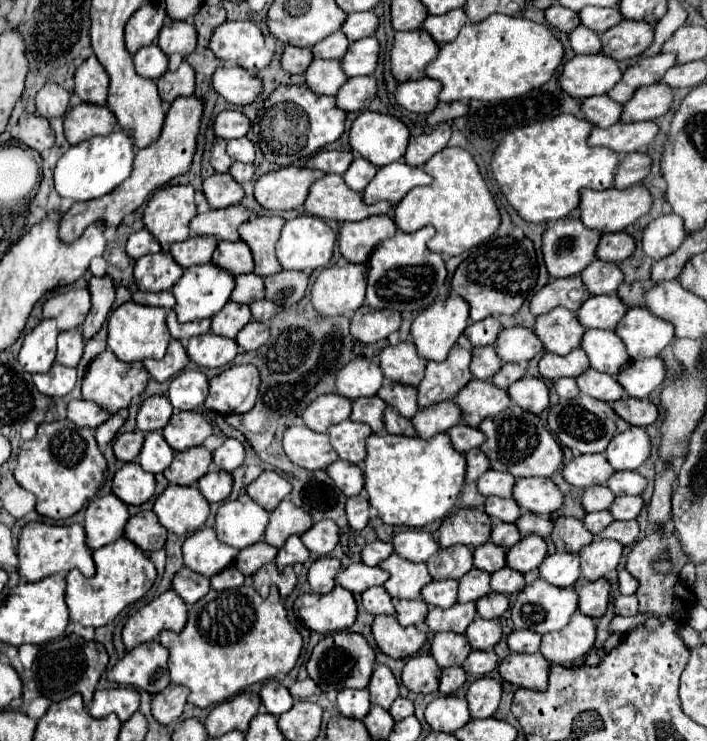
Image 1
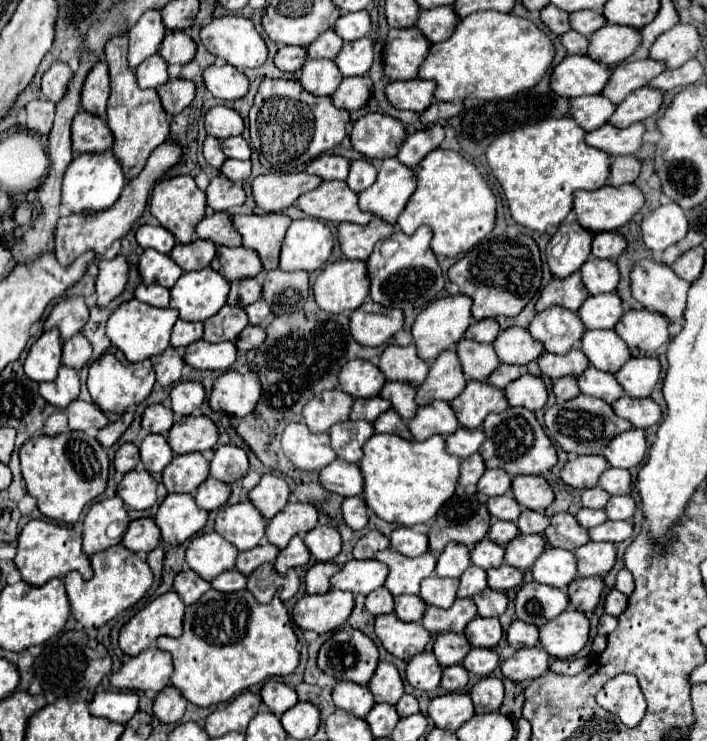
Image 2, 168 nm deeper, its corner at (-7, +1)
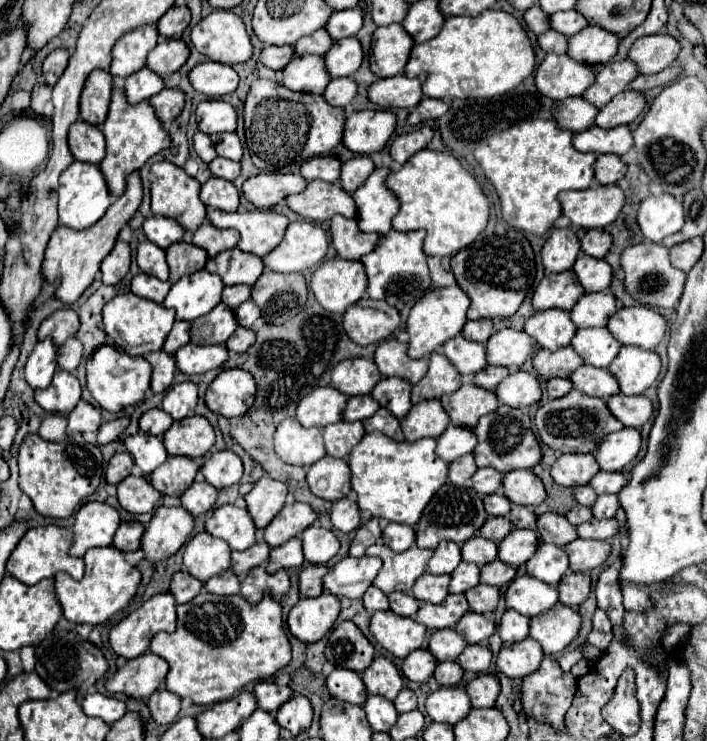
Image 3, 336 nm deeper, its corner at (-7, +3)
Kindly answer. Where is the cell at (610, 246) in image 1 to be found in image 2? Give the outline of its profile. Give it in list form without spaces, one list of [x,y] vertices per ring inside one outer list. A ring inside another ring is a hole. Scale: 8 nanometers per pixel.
[[[604,231],[600,235],[594,235],[592,239],[592,255],[598,259],[616,261],[624,251],[626,251],[626,239],[616,231],[612,233]]]

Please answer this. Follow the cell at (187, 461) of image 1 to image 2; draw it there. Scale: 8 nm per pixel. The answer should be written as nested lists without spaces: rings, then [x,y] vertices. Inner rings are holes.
[[[202,453],[174,455],[170,465],[162,471],[162,483],[168,493],[194,493],[210,473],[210,463]]]

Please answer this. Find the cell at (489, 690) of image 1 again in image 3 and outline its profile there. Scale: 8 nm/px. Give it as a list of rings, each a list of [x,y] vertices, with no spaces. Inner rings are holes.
[[[484,673],[468,683],[468,697],[472,701],[472,707],[494,707],[498,695],[500,681],[496,679],[496,675]]]

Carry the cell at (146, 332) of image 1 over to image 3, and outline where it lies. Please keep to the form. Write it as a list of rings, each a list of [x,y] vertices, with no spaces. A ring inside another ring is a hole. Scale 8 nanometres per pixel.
[[[122,293],[104,305],[104,329],[108,337],[114,341],[114,345],[122,347],[130,357],[146,355],[150,351],[160,351],[172,325],[176,321],[176,315],[172,309],[166,309],[160,303],[154,303],[150,299],[142,299],[134,293]]]

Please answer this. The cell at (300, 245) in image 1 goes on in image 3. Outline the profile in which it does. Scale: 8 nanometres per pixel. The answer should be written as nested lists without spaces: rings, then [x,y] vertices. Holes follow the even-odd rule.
[[[292,221],[282,243],[264,257],[264,263],[278,273],[300,273],[318,265],[328,251],[328,237],[322,227],[310,221]]]

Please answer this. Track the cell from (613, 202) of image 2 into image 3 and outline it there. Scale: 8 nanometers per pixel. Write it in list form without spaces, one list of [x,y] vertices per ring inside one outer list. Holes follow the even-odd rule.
[[[598,185],[584,191],[564,191],[560,193],[560,203],[562,213],[572,221],[572,227],[588,231],[588,229],[604,229],[606,225],[614,223],[626,203],[626,195],[618,185]]]

